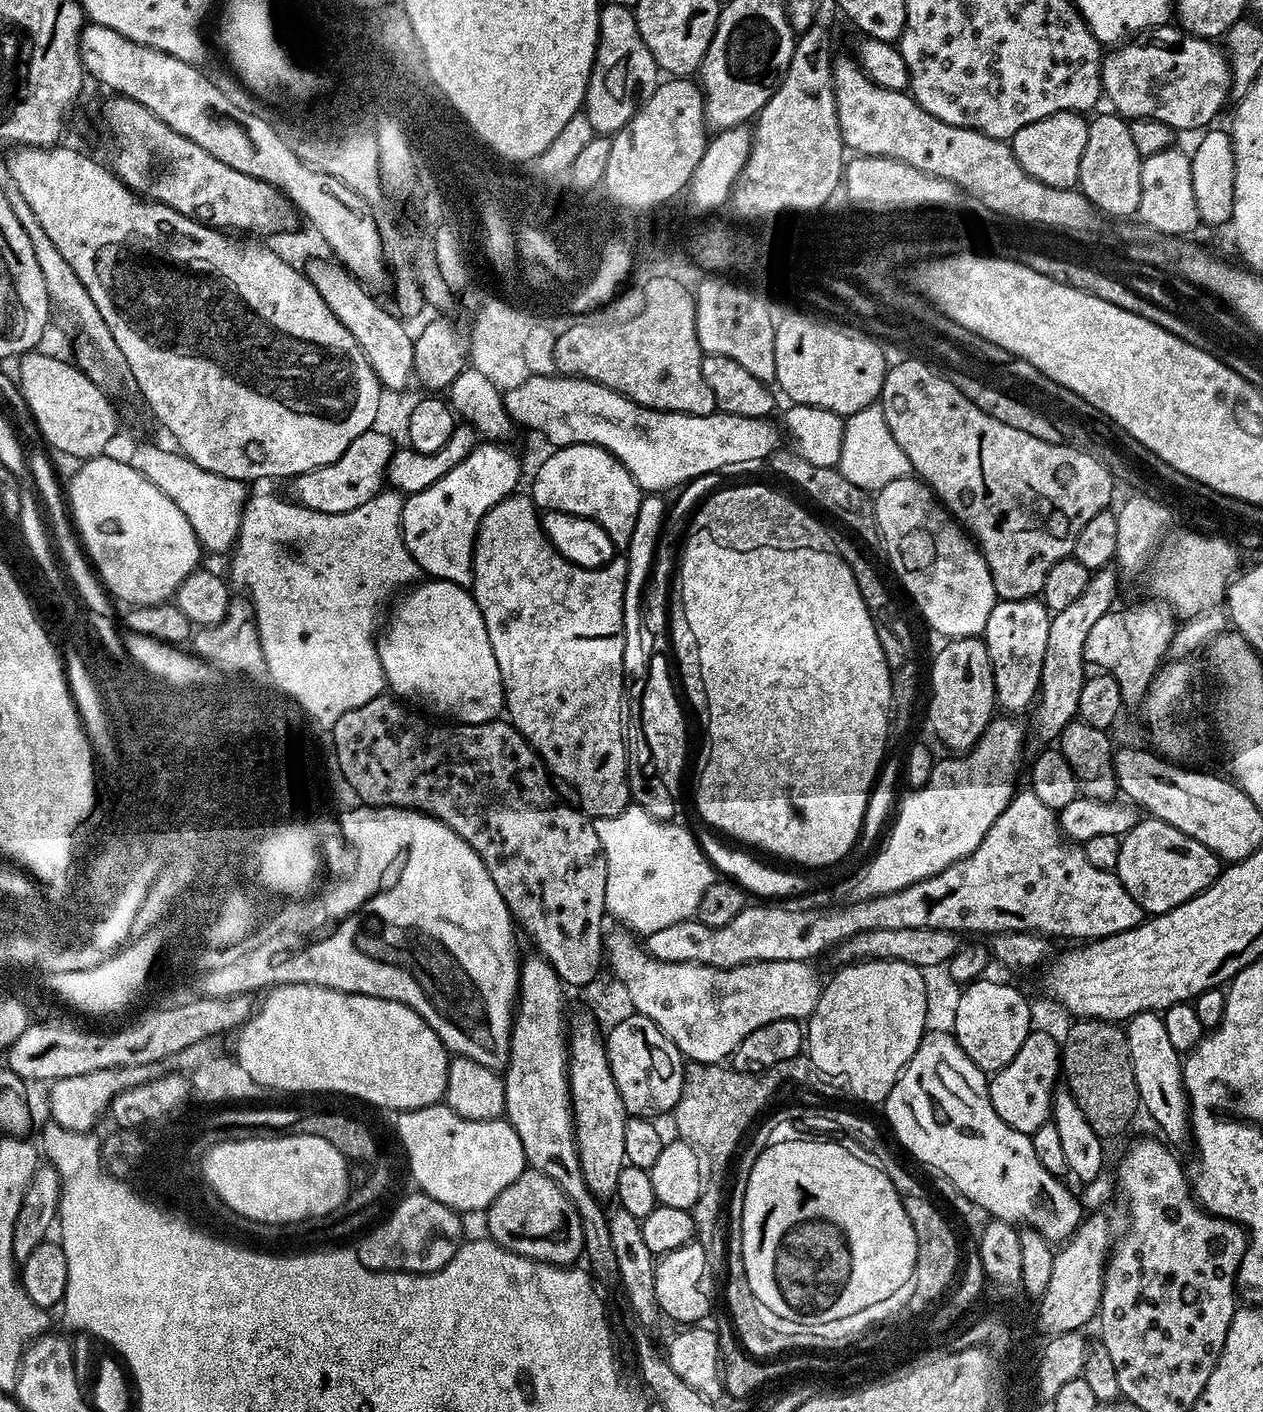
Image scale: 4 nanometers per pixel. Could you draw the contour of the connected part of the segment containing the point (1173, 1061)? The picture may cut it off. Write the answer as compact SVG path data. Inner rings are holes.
M1139 1012L1127 1021L1128 1049L1130 1050L1130 1062L1134 1066L1134 1082L1138 1086L1138 1094L1143 1111L1152 1115L1152 1120L1161 1128L1163 1139L1169 1145L1189 1143L1190 1117L1188 1115L1188 1095L1184 1089L1184 1069L1182 1067L1182 1054L1174 1048L1166 1034L1164 1017L1159 1012Z

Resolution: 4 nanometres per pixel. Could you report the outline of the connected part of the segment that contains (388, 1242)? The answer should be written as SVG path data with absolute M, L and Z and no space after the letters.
M423 1194L408 1196L373 1232L368 1232L354 1248L356 1257L375 1272L439 1272L465 1243L461 1213Z

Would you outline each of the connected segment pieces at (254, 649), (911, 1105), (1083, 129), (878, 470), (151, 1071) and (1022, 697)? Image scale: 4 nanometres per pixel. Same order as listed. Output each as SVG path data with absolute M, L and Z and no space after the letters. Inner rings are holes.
M236 594L228 601L228 612L222 618L222 622L217 624L210 624L207 626L200 626L195 629L194 635L191 637L190 646L191 651L199 656L206 663L212 664L218 668L221 673L234 674L230 672L237 672L240 676L249 676L252 680L264 680L268 674L268 667L266 666L266 658L262 654L262 642L258 634L258 626L256 625L256 610L252 606L252 601L247 595Z
M948 1030L932 1031L925 1031L918 1042L918 1050L914 1050L914 1058L910 1058L908 1065L900 1071L898 1082L894 1082L882 1105L897 1142L914 1159L941 1172L970 1203L989 1212L987 1215L991 1219L1032 1228L1049 1242L1068 1240L1076 1233L1076 1227L1082 1219L1082 1205L1077 1193L1072 1193L1064 1182L1051 1176L1046 1166L1038 1162L1038 1154L1034 1154L1029 1133L1014 1130L1006 1126L1002 1118L998 1118L998 1110L994 1110L988 1093L989 1077L981 1068L974 1066L970 1058L966 1058L966 1050L958 1046L955 1035Z
M1059 112L1050 114L1030 126L1022 126L1010 141L1012 152L1018 158L1022 170L1038 182L1051 188L1077 187L1082 166L1082 150L1086 150L1088 120L1078 112Z
M879 403L866 406L845 419L844 433L842 434L842 458L838 467L840 473L849 482L854 482L854 486L858 486L862 491L869 494L881 492L883 488L890 486L890 482L898 482L898 478L913 475L910 458L906 458L902 446L898 446L898 442L894 442L894 434L890 434L890 426L886 426L886 414L882 414Z
M163 1063L143 1064L142 1066L122 1066L110 1070L94 1070L90 1074L78 1074L74 1078L62 1078L51 1081L48 1092L48 1108L52 1111L51 1119L61 1124L66 1130L75 1132L90 1132L97 1126L100 1115L107 1113L112 1107L112 1100L122 1090L145 1084L165 1075Z
M1033 598L1031 600L1002 600L997 599L996 605L990 610L990 618L986 622L982 633L982 639L984 645L988 648L988 653L990 654L990 662L992 663L992 669L994 670L994 690L996 691L996 702L1001 709L1005 708L1005 713L1008 714L1020 714L1020 712L1025 708L1025 710L1031 709L1033 707L1034 701L1037 699L1040 690L1040 675L1042 674L1042 658L1046 658L1046 638L1050 635L1050 613L1044 606L1043 599Z

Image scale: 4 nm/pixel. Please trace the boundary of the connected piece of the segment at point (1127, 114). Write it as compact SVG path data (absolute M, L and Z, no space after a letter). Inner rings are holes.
M1161 26L1159 28L1149 28L1129 39L1127 42L1121 43L1119 46L1113 47L1112 52L1103 57L1100 61L1100 86L1106 100L1109 100L1111 107L1115 109L1119 115L1132 120L1157 120L1158 122L1166 122L1166 126L1170 126L1173 130L1180 128L1200 128L1204 130L1213 123L1212 120L1224 108L1224 103L1229 103L1229 88L1232 87L1232 73L1229 71L1229 57L1226 55L1225 49L1218 46L1215 48L1211 39L1203 36L1191 36L1190 33L1184 31L1179 26Z

